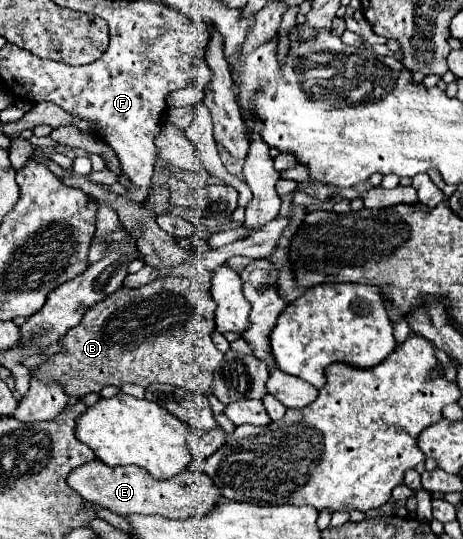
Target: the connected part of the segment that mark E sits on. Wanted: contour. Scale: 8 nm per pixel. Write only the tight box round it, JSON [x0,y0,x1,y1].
[67,459,221,519]

